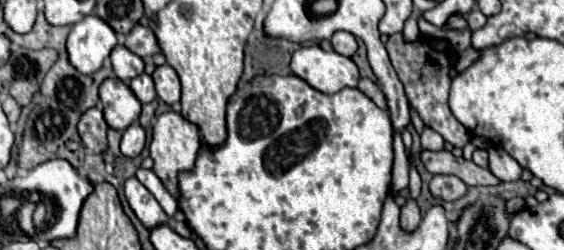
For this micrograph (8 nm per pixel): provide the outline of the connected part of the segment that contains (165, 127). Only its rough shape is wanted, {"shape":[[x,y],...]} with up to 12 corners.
{"shape":[[180,112],[152,128],[154,172],[178,196],[178,174],[192,170],[200,130]]}

